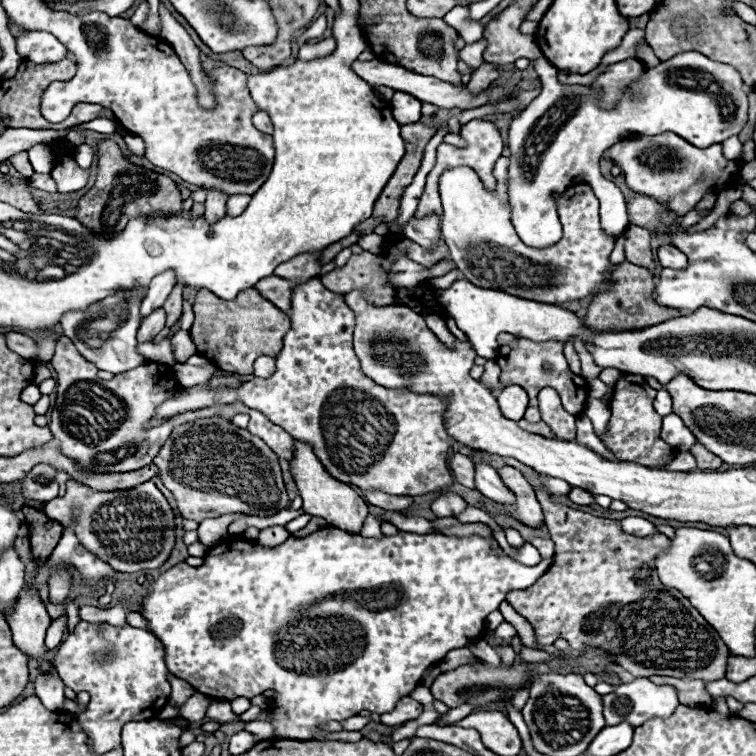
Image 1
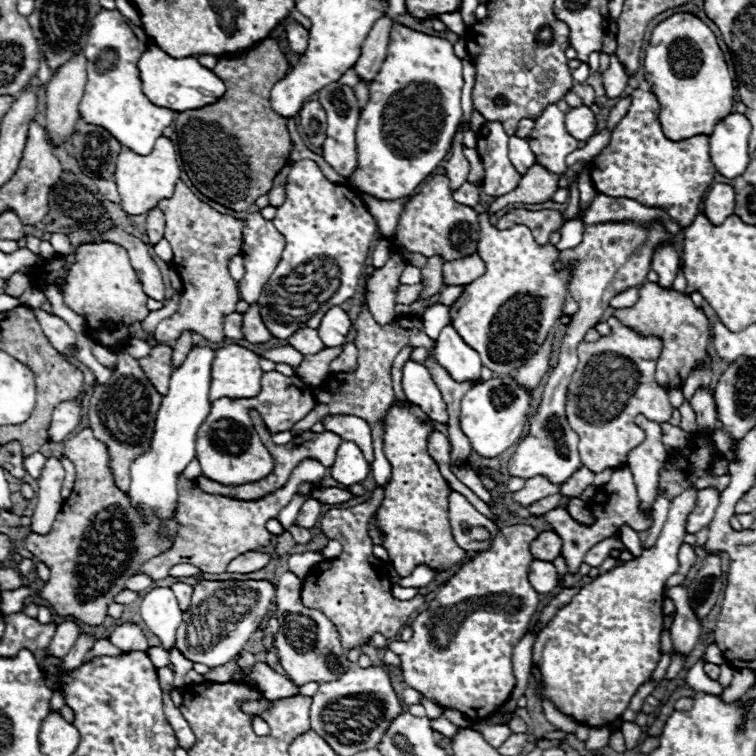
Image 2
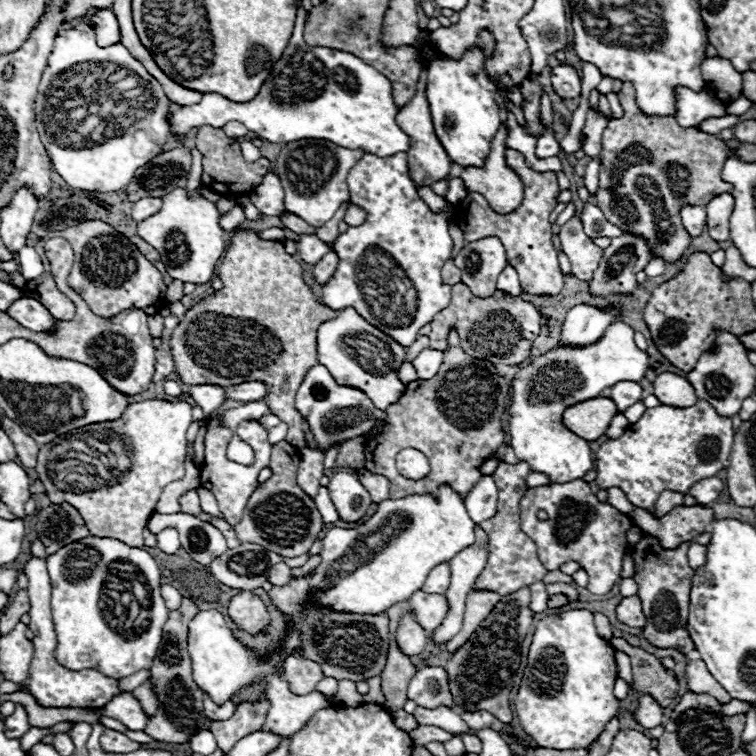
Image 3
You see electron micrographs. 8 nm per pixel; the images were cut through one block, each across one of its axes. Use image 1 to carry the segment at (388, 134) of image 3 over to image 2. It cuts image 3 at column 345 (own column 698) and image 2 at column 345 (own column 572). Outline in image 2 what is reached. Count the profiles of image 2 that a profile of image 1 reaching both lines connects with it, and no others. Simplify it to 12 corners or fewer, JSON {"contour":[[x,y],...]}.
{"contour":[[338,82],[318,90],[328,116],[324,160],[344,178],[356,168],[358,102]]}

